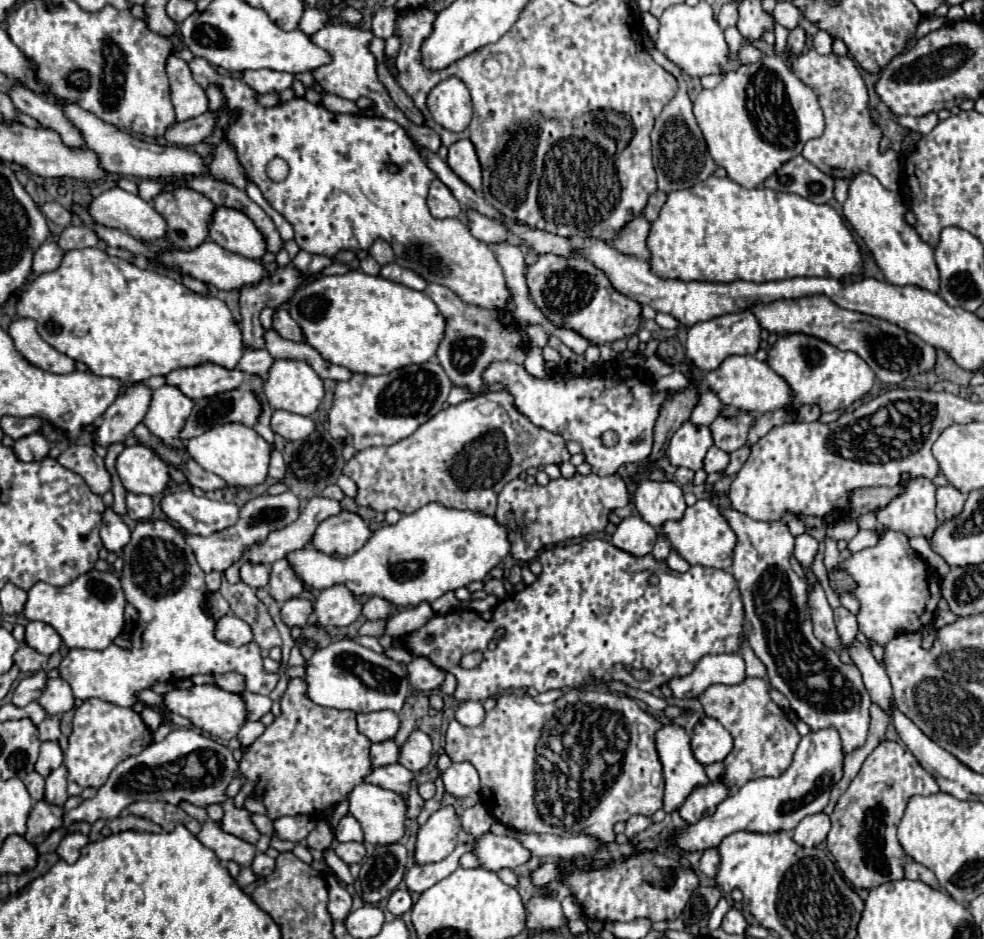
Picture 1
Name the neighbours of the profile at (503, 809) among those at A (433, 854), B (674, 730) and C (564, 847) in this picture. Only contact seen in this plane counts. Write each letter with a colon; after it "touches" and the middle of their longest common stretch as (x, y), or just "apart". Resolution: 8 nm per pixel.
A: apart
B: touches (661, 765)
C: touches (560, 835)

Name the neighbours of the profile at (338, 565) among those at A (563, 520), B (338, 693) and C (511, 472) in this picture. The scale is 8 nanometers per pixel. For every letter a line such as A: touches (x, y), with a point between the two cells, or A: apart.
A: touches (506, 532)
B: apart
C: touches (449, 507)

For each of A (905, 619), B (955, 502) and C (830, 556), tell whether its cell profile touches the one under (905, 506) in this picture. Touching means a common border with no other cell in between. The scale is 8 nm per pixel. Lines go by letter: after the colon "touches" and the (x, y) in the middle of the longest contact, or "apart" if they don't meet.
A: touches (897, 531)
B: touches (935, 505)
C: apart

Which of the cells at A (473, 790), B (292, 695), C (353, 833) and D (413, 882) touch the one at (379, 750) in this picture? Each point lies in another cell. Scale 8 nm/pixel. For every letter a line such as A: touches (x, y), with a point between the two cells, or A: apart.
A: apart
B: touches (370, 757)
C: apart
D: apart

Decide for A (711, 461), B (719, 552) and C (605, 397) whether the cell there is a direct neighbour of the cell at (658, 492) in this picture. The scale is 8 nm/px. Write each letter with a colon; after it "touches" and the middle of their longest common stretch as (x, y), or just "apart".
A: apart
B: touches (673, 520)
C: apart

